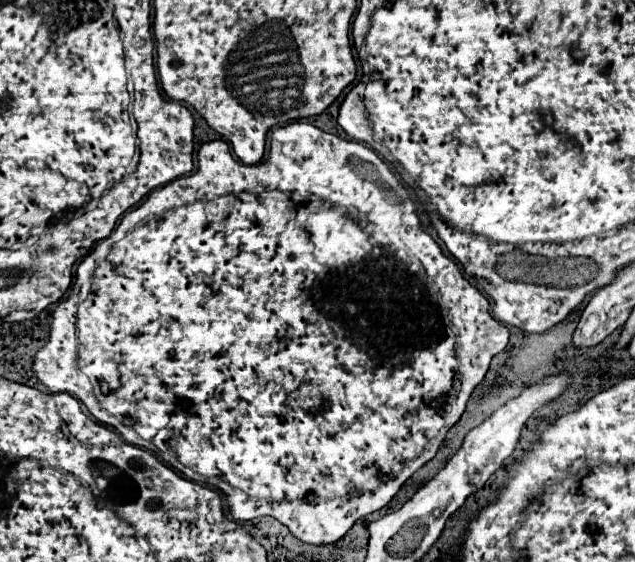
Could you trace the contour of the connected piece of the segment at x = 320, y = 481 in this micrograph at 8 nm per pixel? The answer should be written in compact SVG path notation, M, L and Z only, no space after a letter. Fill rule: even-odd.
M297 121L297 123L289 123L287 127L279 127L273 131L273 137L271 137L271 143L269 143L269 155L257 163L257 165L243 165L239 163L225 141L209 141L209 143L203 143L199 153L197 153L197 159L199 159L199 169L187 177L179 177L159 189L155 189L135 211L127 211L123 221L119 223L119 227L103 241L99 241L93 249L93 255L99 259L95 261L95 271L87 271L87 263L81 263L77 267L79 271L79 277L75 277L75 283L73 283L73 289L69 291L67 299L63 299L55 313L53 313L53 323L51 323L51 329L49 329L49 339L47 343L35 353L33 357L33 365L31 365L31 371L35 373L35 377L45 385L45 389L49 393L71 393L73 397L77 397L87 409L89 413L93 415L93 419L101 425L107 425L107 427L113 427L115 431L119 431L119 435L129 441L131 445L141 444L145 445L147 451L151 451L161 463L165 463L167 467L171 467L173 471L181 473L183 477L191 479L191 481L197 481L201 485L213 485L217 487L217 491L221 491L223 495L227 495L227 501L229 501L229 509L231 509L231 515L235 521L251 521L255 517L265 517L265 515L271 515L275 517L277 521L281 521L283 525L289 527L289 531L301 539L303 543L311 543L311 545L325 545L325 543L335 543L339 541L351 527L357 519L369 515L369 513L375 513L379 511L381 507L385 507L395 495L397 491L401 489L401 485L417 471L421 469L429 459L435 457L439 445L443 443L443 437L445 433L459 421L461 413L465 411L465 403L469 401L471 397L471 391L483 381L487 369L489 369L489 363L491 359L501 353L505 347L507 347L507 341L509 341L509 331L503 323L495 321L491 315L489 315L489 301L487 297L483 297L483 293L473 285L469 283L459 267L455 265L455 261L451 261L449 257L443 255L441 247L431 239L429 233L423 231L421 227L421 219L417 215L417 207L415 203L411 201L409 197L409 191L401 185L399 177L389 169L389 165L373 151L369 149L367 145L361 145L361 143L355 143L355 141L347 141L347 139L341 139L337 135L331 135L331 133L325 133L317 127L313 127L311 123L305 123L305 121ZM75 329L77 329L77 367L75 367ZM219 479L223 479L223 487L219 487Z

